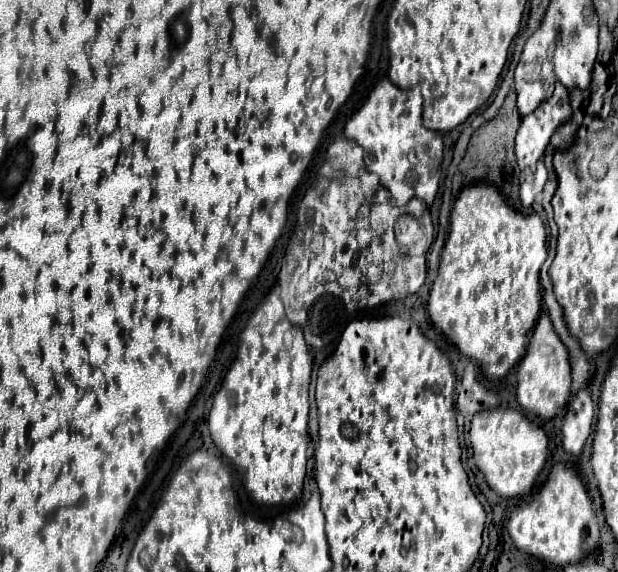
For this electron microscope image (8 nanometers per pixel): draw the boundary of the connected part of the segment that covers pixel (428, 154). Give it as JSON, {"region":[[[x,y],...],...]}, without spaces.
{"region":[[[385,78],[373,88],[353,120],[345,124],[345,136],[365,150],[367,170],[375,172],[385,186],[391,184],[395,178],[403,178],[407,184],[415,186],[417,198],[431,206],[439,192],[443,138],[441,134],[423,128],[421,104],[423,98],[419,86],[401,90]]]}

